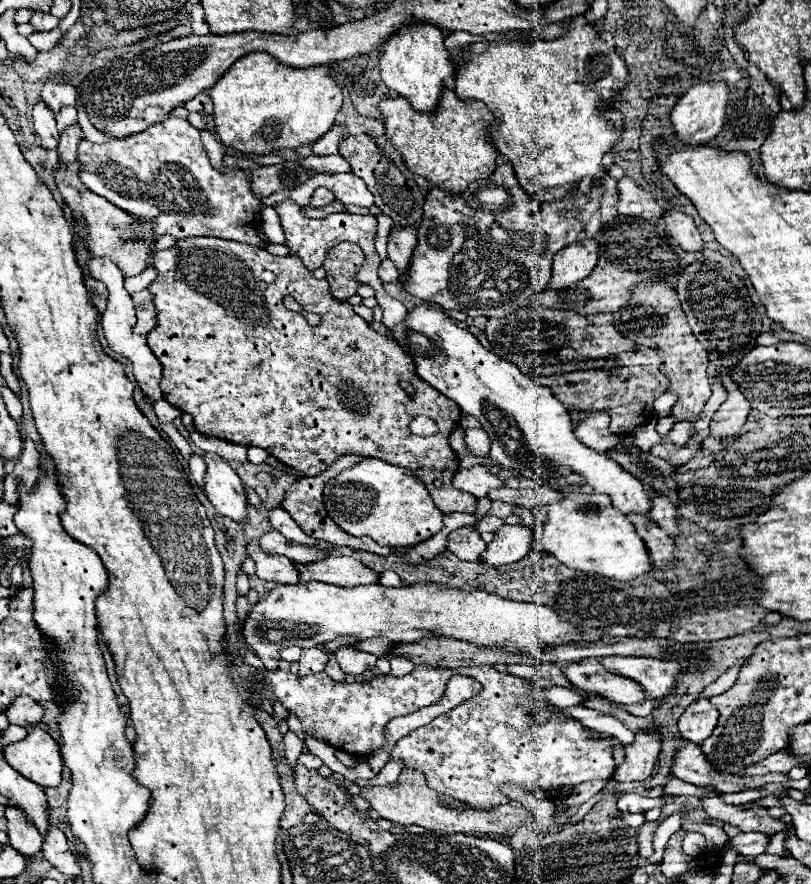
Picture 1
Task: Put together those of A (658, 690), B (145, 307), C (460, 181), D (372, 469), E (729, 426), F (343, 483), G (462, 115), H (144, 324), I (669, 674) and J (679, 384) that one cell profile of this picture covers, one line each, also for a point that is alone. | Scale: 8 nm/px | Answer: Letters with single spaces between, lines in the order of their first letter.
A I
B H
C G
D F
E
J

